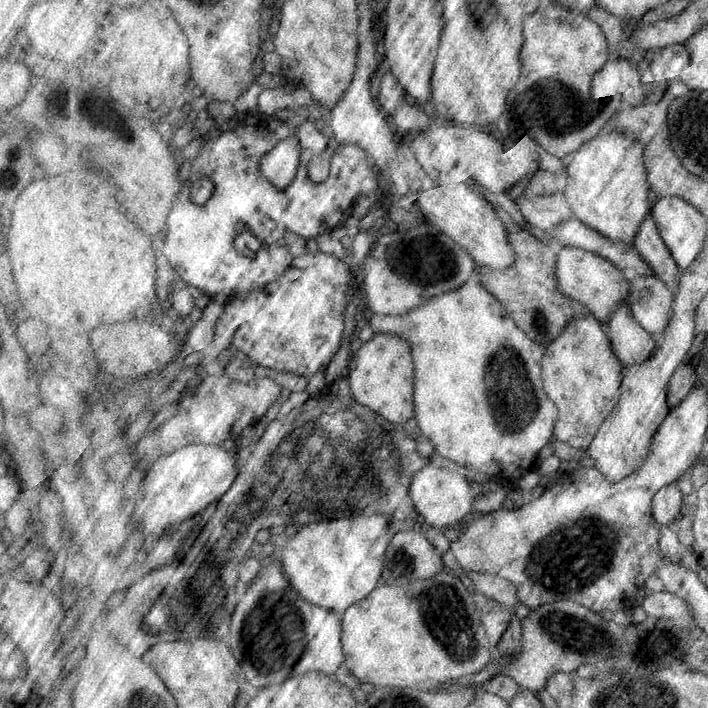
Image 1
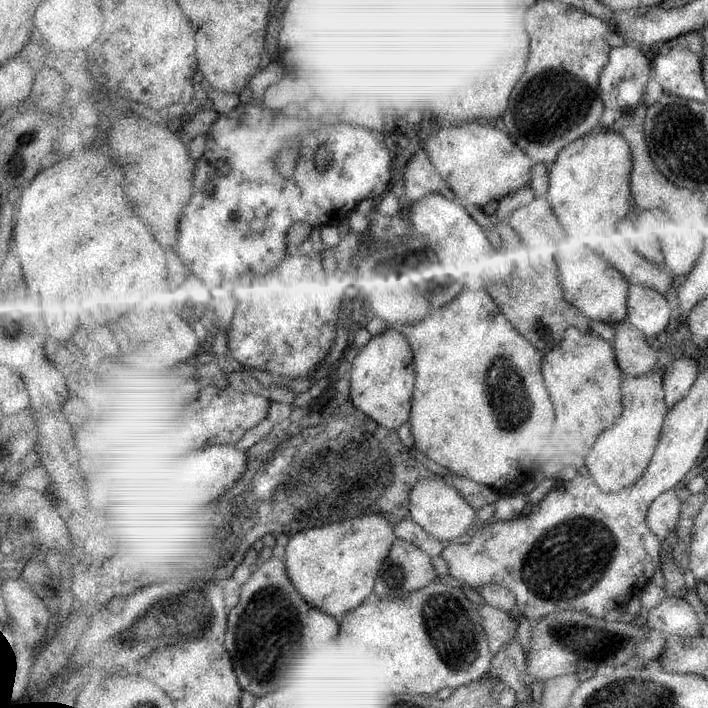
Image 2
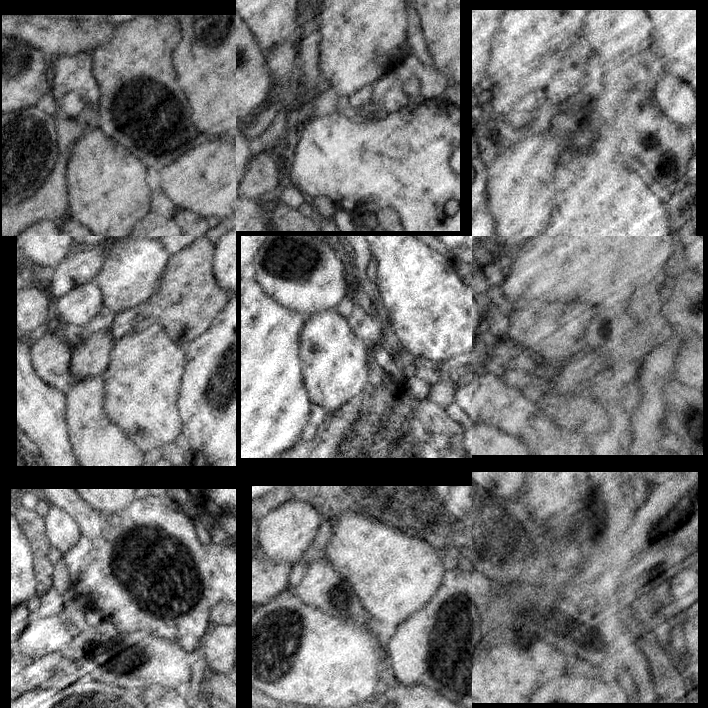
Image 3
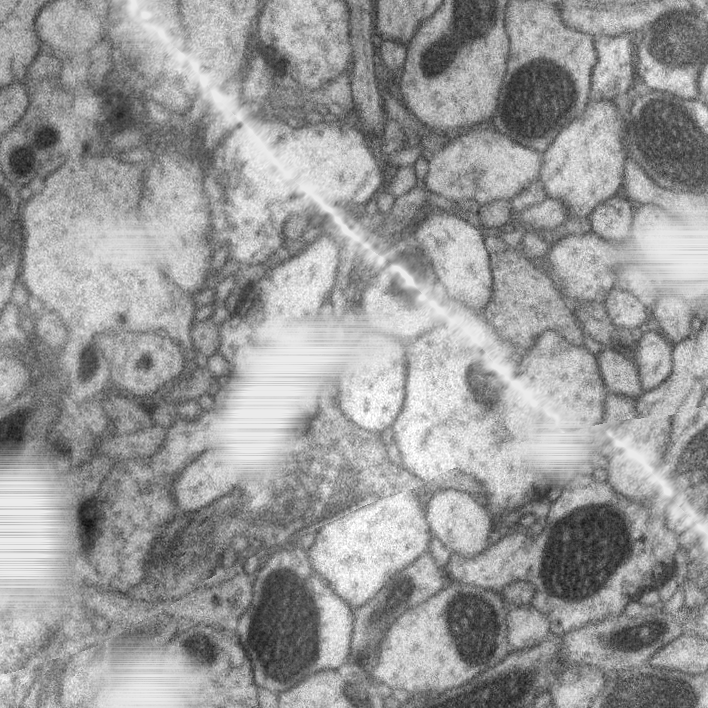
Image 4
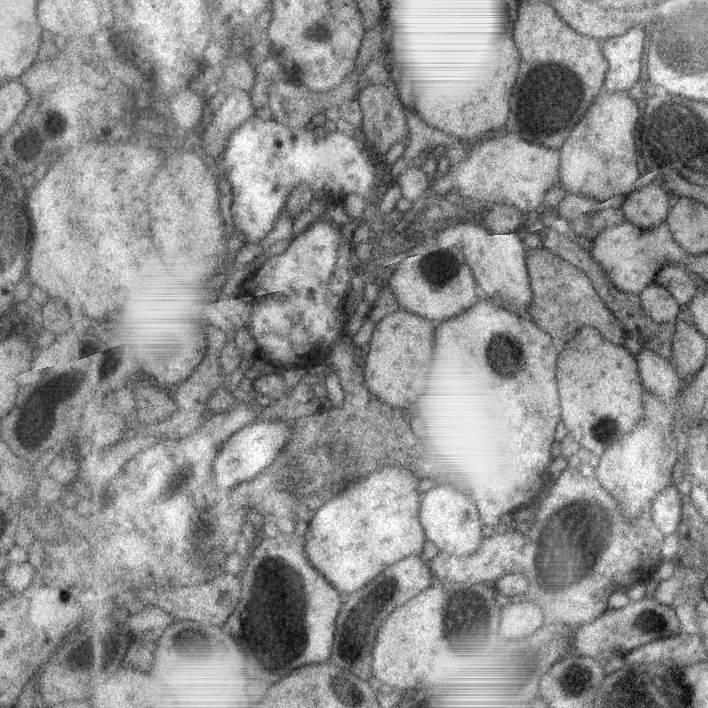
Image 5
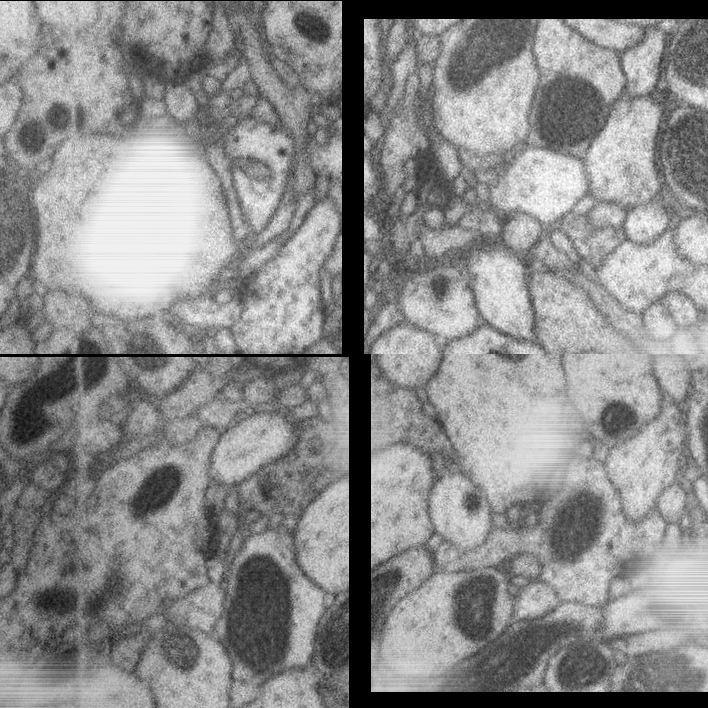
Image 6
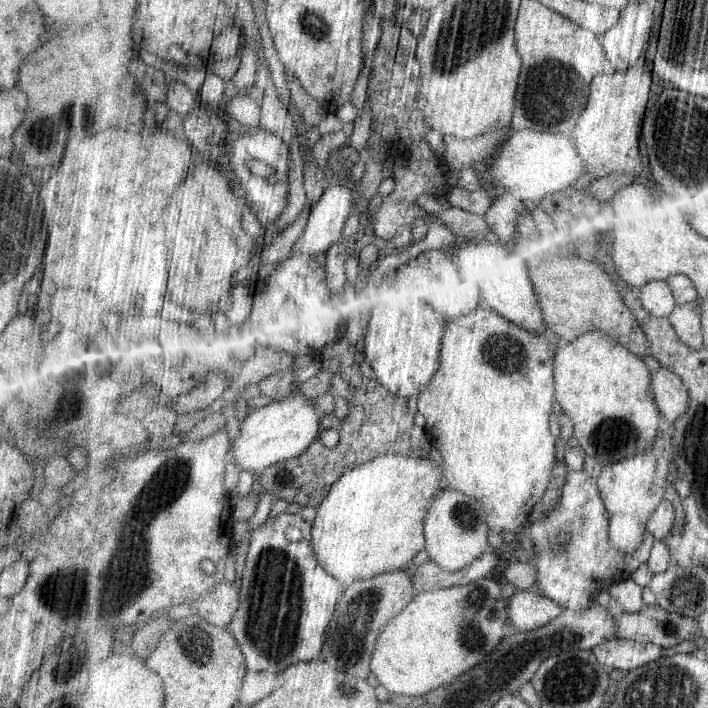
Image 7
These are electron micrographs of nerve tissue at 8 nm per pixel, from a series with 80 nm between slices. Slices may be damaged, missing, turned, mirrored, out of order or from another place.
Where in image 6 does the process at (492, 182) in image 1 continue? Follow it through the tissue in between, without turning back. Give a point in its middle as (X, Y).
(541, 182)

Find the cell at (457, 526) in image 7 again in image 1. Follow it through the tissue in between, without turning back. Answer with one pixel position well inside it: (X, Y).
(445, 497)

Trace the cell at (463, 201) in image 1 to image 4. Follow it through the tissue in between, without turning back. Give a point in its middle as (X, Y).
(465, 265)

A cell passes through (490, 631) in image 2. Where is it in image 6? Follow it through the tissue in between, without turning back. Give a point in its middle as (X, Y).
(537, 599)

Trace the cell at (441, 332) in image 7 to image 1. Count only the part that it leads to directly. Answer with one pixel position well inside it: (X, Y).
(384, 375)

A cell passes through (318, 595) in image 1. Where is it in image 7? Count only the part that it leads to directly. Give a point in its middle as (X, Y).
(372, 524)

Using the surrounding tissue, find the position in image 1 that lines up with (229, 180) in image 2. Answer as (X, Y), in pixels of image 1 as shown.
(224, 187)

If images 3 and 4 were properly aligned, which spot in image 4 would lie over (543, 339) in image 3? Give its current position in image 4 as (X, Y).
(147, 368)

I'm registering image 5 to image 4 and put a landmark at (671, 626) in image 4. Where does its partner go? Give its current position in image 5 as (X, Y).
(660, 622)

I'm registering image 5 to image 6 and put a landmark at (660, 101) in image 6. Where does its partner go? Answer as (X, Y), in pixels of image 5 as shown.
(640, 87)

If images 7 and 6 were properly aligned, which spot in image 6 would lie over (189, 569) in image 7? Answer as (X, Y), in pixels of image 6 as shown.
(176, 574)

